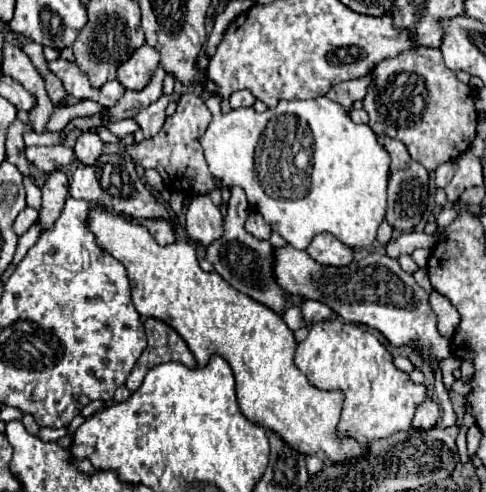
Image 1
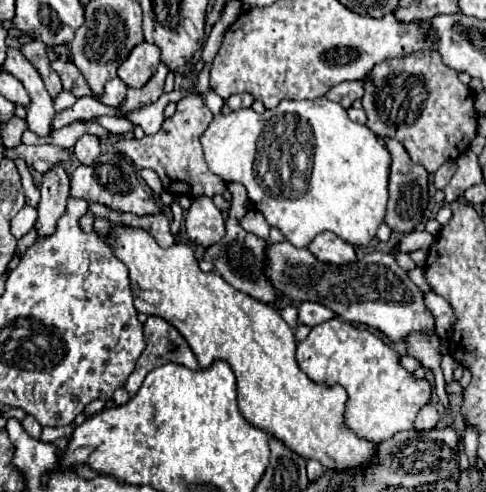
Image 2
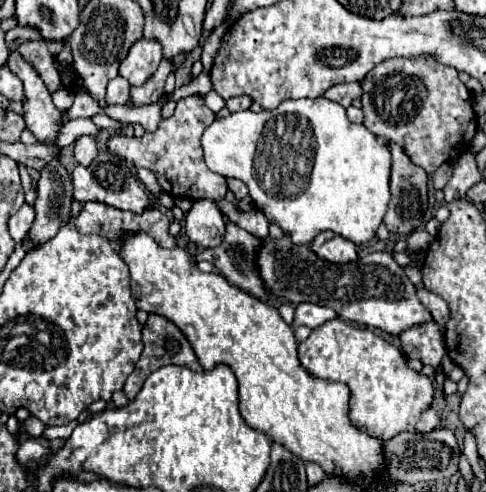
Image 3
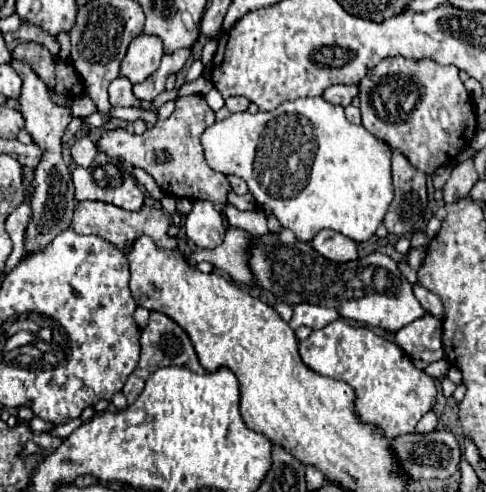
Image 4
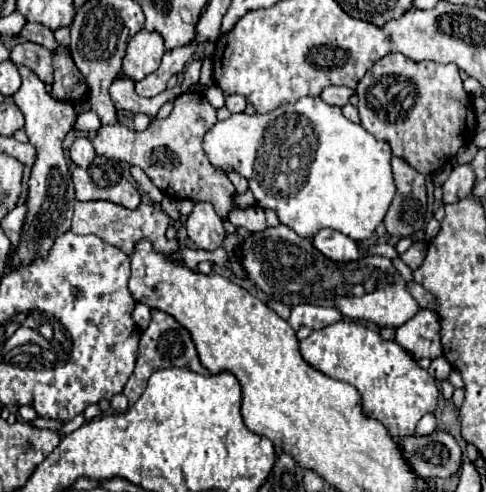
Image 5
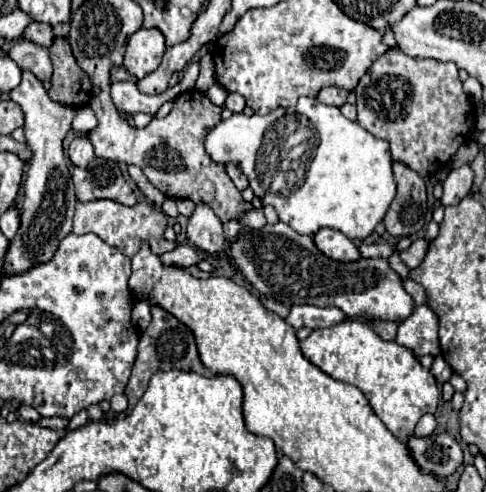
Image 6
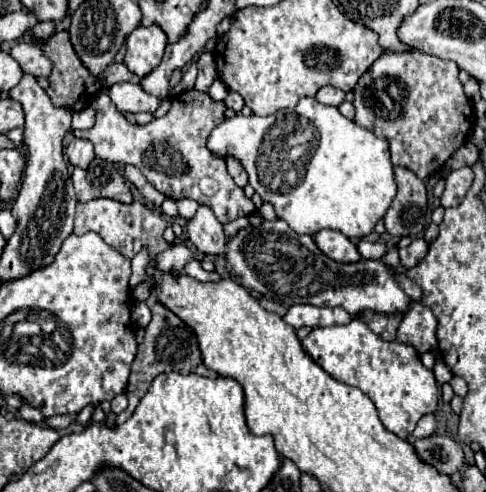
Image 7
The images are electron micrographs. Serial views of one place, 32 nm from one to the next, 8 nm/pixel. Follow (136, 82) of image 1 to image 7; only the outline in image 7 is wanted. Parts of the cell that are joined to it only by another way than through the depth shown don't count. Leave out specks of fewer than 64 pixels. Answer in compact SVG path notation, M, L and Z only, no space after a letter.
M156 24L148 28L140 26L128 36L126 44L128 44L128 50L124 56L126 68L132 74L144 78L148 72L152 72L160 64L166 48L166 34Z

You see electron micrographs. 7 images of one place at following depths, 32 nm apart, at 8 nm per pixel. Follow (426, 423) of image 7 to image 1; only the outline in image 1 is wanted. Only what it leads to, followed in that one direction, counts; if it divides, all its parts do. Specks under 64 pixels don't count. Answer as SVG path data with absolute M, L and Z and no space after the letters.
M426 396L424 402L416 408L416 414L414 414L414 420L412 420L412 426L414 428L432 428L436 422L440 420L440 410L438 410L438 404Z

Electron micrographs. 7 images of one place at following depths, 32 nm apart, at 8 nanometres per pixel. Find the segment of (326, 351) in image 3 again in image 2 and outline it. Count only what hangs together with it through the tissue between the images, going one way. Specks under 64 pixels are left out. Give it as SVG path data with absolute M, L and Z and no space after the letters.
M337 317L311 329L306 340L298 344L296 362L312 382L322 386L342 386L346 390L348 400L344 412L344 426L356 436L370 442L388 440L400 430L412 430L418 410L430 400L430 384L426 380L414 380L414 376L398 364L398 354L390 346L386 346L370 330L340 321Z

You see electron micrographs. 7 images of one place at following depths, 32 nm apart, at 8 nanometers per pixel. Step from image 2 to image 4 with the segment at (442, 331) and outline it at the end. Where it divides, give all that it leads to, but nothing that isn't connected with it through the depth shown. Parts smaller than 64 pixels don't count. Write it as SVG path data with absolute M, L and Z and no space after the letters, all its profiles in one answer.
M414 284L414 296L418 298L418 302L420 302L432 316L436 316L440 322L444 320L444 302L440 300L440 296L428 292L424 286L418 286L418 284Z

